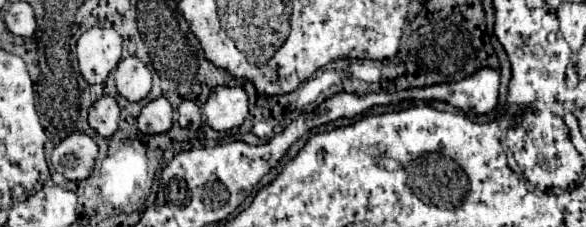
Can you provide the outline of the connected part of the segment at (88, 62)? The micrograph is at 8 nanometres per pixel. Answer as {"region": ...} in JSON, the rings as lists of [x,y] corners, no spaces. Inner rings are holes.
{"region":[[[91,28],[77,40],[77,60],[89,84],[101,84],[121,58],[121,36],[113,28]]]}

